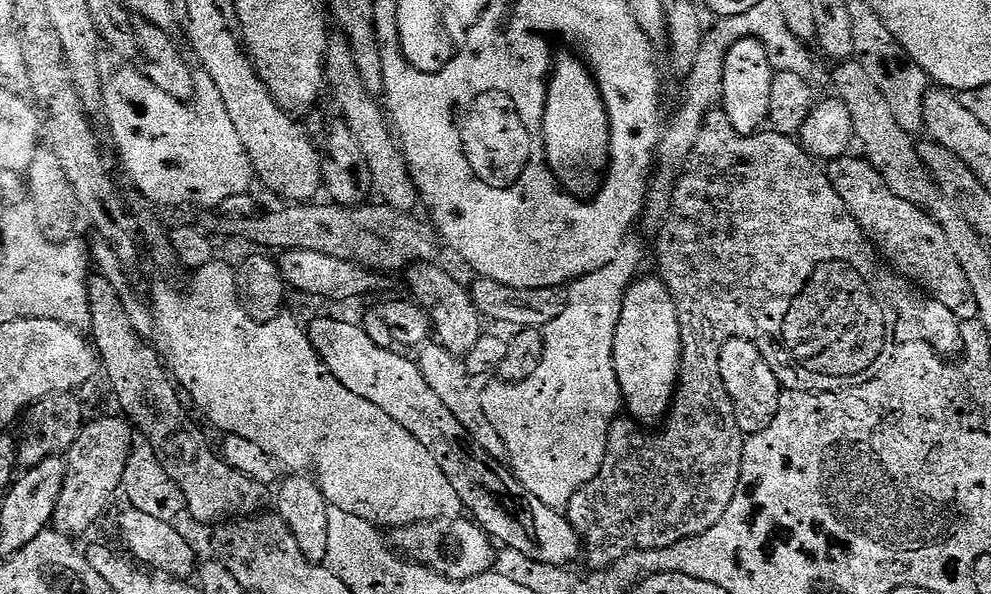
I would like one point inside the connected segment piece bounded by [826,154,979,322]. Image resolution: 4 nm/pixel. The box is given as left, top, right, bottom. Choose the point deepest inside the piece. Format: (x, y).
(910, 239)

